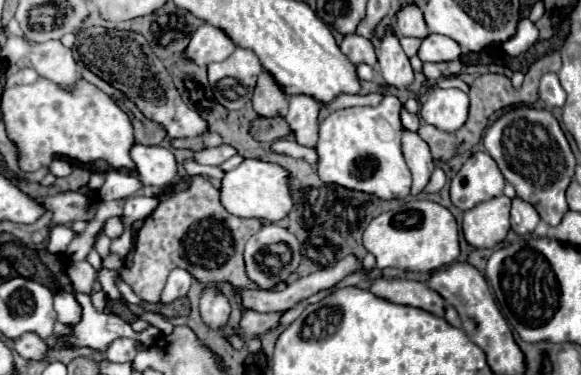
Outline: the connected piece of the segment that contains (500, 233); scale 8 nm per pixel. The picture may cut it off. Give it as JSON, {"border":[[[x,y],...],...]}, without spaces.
{"border":[[[500,195],[464,213],[462,231],[466,241],[478,249],[492,249],[510,231],[510,199]]]}

